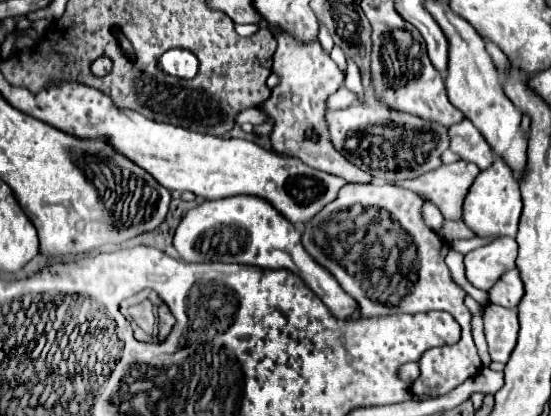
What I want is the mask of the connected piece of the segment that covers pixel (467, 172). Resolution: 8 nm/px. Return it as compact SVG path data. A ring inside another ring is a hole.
M455 161L449 165L441 165L417 179L399 181L399 187L411 189L421 197L429 199L439 207L445 219L459 221L463 219L463 197L467 189L479 175L479 167L469 161Z

